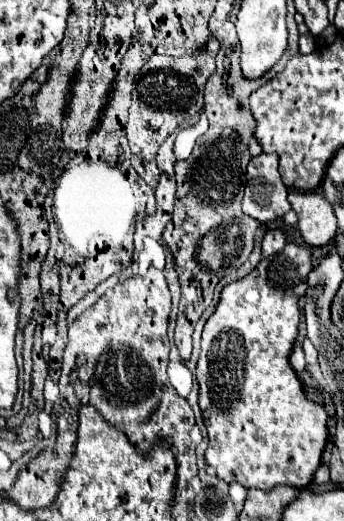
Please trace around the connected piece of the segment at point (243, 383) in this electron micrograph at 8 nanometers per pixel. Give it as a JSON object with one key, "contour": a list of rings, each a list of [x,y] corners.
{"contour":[[[288,243],[280,257],[262,259],[244,279],[228,283],[222,289],[216,313],[204,325],[200,361],[194,375],[200,385],[198,403],[210,439],[206,461],[216,469],[216,475],[228,483],[240,483],[242,487],[256,487],[262,491],[270,491],[276,485],[302,489],[314,481],[314,473],[320,467],[328,439],[328,413],[324,405],[306,399],[300,379],[288,363],[300,325],[298,299],[308,289],[306,275],[310,271],[310,249]]]}

